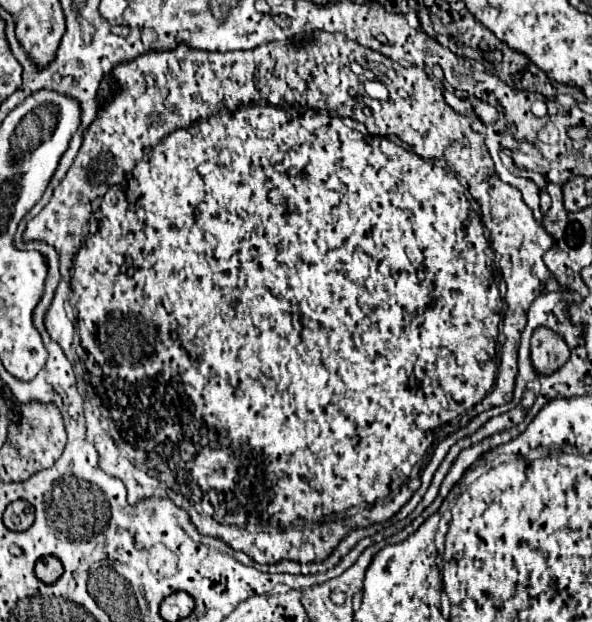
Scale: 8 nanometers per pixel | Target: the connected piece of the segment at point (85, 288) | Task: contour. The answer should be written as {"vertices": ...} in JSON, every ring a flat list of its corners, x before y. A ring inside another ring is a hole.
{"vertices":[[317,32,317,38,315,38,315,40,311,40,311,42,303,42,303,44,299,44,299,46,295,46,295,44,291,44,291,42,269,42,269,44,261,44,261,46,257,46,257,48,253,48,253,50,241,50,241,52,225,52,225,54,221,54,221,52,203,52,203,50,193,50,193,48,189,48,189,46,185,46,185,44,179,44,179,46,177,46,177,48,175,48,175,50,169,50,169,52,145,52,145,56,139,56,139,58,137,58,137,60,129,60,129,62,125,62,125,64,117,64,117,68,113,68,113,72,111,72,111,74,109,74,109,76,105,76,105,80,103,80,103,84,111,84,111,82,113,82,113,84,111,84,111,86,119,86,119,88,117,88,117,92,115,92,115,94,113,94,113,96,111,96,111,100,107,100,107,102,105,102,105,104,103,104,103,106,101,106,101,108,99,108,99,110,97,110,97,118,95,118,95,120,93,120,93,122,91,122,91,124,89,124,89,128,87,128,87,130,85,130,85,136,83,136,83,144,81,144,81,150,79,150,79,154,77,154,77,158,75,158,75,162,73,162,73,164,71,164,71,168,69,168,69,172,67,172,67,174,65,174,65,178,63,178,63,180,61,180,61,184,59,184,59,186,57,186,57,188,55,188,55,190,53,190,53,198,51,198,51,200,49,200,49,204,47,204,47,206,45,206,45,208,43,208,43,210,41,210,41,212,39,212,39,214,37,214,37,216,35,216,35,218,33,218,33,220,29,220,29,222,27,222,27,228,25,228,25,232,23,232,23,236,25,236,25,240,41,240,41,242,45,242,45,244,53,244,53,248,57,248,57,252,59,252,59,264,61,264,61,270,59,270,59,272,61,272,61,284,59,284,59,288,57,288,57,292,55,292,55,298,53,298,53,302,51,302,51,306,49,306,49,310,47,310,47,312,45,312,45,328,47,328,47,332,49,332,49,336,51,336,51,338,53,338,53,340,55,340,55,342,59,342,59,346,61,346,61,348,63,348,63,350,65,350,65,352,67,352,67,354,69,354,69,356,81,356,81,360,83,360,83,366,85,366,85,374,83,374,83,380,85,380,85,400,87,400,87,402,91,402,91,406,93,406,93,408,95,408,95,410,97,410,97,406,99,406,99,414,97,414,97,422,95,422,95,424,89,424,89,428,87,428,87,442,93,442,93,446,95,446,95,450,97,450,97,452,99,452,99,466,101,466,101,468,103,468,103,470,105,470,105,472,107,472,107,474,111,474,111,476,117,476,117,478,121,478,121,480,123,480,123,482,125,482,125,486,127,486,127,500,129,500,129,504,139,504,139,502,143,502,143,500,147,500,147,498,151,498,151,496,157,496,157,498,169,498,169,500,173,500,173,502,175,502,175,506,179,506,179,508,181,508,181,510,185,510,185,512,187,512,187,514,189,514,189,518,191,518,191,522,193,522,193,524,195,524,195,528,197,528,197,530,199,530,199,532,201,532,201,534,203,534,203,536,213,536,213,538,219,538,219,540,223,540,223,542,225,542,225,544,229,544,229,546,231,546,231,548,233,548,233,550,241,550,241,552,245,552,245,554,247,554,247,556,249,556,249,558,253,558,253,560,255,560,255,562,259,562,259,564,277,564,277,562,281,562,281,560,293,560,293,562,299,562,299,564,309,564,309,562,323,562,323,560,325,560,325,558,327,558,327,556,329,556,329,554,331,554,331,552,333,552,333,550,335,550,335,548,337,548,337,544,339,544,339,542,341,542,341,540,343,540,343,538,345,538,345,536,347,536,347,534,349,534,349,530,357,530,357,528,367,528,367,526,371,526,371,524,375,524,375,522,385,522,385,520,389,520,389,518,391,518,391,516,395,516,395,514,397,514,397,512,399,512,399,510,401,510,401,508,403,508,403,506,405,506,405,504,407,504,407,502,409,502,409,500,411,500,411,497,412,497,412,496,413,496,413,494,414,494,414,492,415,492,415,490,418,490,418,488,419,488,419,478,417,478,417,476,411,476,411,472,413,472,413,468,415,468,415,466,417,466,417,464,421,464,421,460,423,460,423,458,425,458,425,456,427,456,427,450,431,450,431,446,433,446,433,442,435,442,435,438,437,438,437,432,439,432,439,430,441,430,441,428,443,428,443,426,445,426,445,435,444,435,444,436,445,436,445,437,446,437,446,436,447,436,447,435,449,435,449,434,447,434,447,431,446,431,446,430,447,430,447,425,448,425,448,424,449,424,449,422,451,422,451,420,455,420,455,418,457,418,457,416,461,416,461,414,463,414,463,412,467,412,467,410,469,410,469,408,471,408,471,406,475,406,475,404,477,404,477,402,481,402,481,400,483,400,483,398,485,398,485,400,483,400,483,402,481,402,481,404,483,404,483,406,485,406,485,408,493,408,493,406,501,406,501,404,507,404,507,402,511,402,511,400,513,400,513,388,515,388,515,378,517,378,517,348,519,348,519,340,521,340,521,330,523,330,523,328,525,328,525,324,527,324,527,314,525,314,525,304,533,304,533,300,535,300,535,298,537,298,537,296,541,296,541,294,547,294,547,292,555,292,555,290,559,290,559,288,561,288,561,286,559,286,559,284,557,284,557,280,555,280,555,276,553,276,553,274,551,274,551,272,549,272,549,270,547,270,547,266,545,266,545,262,543,262,543,254,545,254,545,252,547,252,547,250,549,250,549,248,551,248,551,246,553,246,553,238,551,238,551,236,549,236,549,234,547,234,547,232,545,232,545,230,543,230,543,228,541,228,541,226,539,226,539,224,537,224,537,220,535,220,535,218,533,218,533,212,531,212,531,208,529,208,529,206,527,206,527,204,525,204,525,202,523,202,523,198,521,198,521,192,519,192,519,190,517,190,517,188,513,188,513,186,509,186,509,184,505,184,505,182,503,182,503,180,501,180,501,178,499,178,499,176,497,176,497,172,495,172,495,166,493,166,493,160,491,160,491,156,489,156,489,152,487,152,487,146,485,146,485,138,483,138,483,136,481,136,481,134,477,134,477,132,475,132,475,130,471,130,471,126,469,126,469,120,467,120,467,118,465,118,465,116,461,116,461,114,457,114,457,112,455,112,455,110,451,110,451,108,449,108,449,106,447,106,447,104,445,104,445,98,443,98,443,92,441,92,441,90,439,90,439,88,435,88,435,84,433,84,433,82,431,82,431,80,429,80,429,78,427,78,427,74,425,74,425,72,423,72,423,68,417,68,417,66,409,66,409,68,403,68,403,66,399,66,399,64,397,64,397,68,401,68,401,72,393,72,393,74,391,74,391,72,387,72,387,76,389,76,389,80,391,80,391,82,387,82,387,88,389,88,389,98,387,98,387,100,383,100,383,102,381,102,381,116,377,116,377,114,371,114,371,118,367,118,367,126,369,126,369,128,365,128,365,124,361,124,361,122,359,122,359,120,353,120,353,104,355,104,355,100,361,100,361,96,365,96,365,90,363,90,363,86,361,86,361,84,359,84,359,76,357,76,357,74,353,74,353,72,351,72,351,60,359,60,359,58,361,58,361,56,357,56,357,52,361,52,361,50,363,50,363,48,361,48,361,46,359,46,359,44,355,44,355,42,351,42,351,40,347,40,347,38,345,38,345,36,343,36,343,34,341,34,341,32,337,32,337,34,327,34,327,32],[455,172,457,172,457,174,463,174,463,178,465,178,465,180,467,180,467,184,469,184,469,192,471,192,471,196,473,196,473,198,475,198,475,200,477,200,477,202,479,202,479,206,481,206,481,214,483,214,483,224,485,224,485,226,487,226,487,230,489,230,489,232,491,232,491,244,493,244,493,248,491,248,491,244,489,244,489,240,487,240,487,238,485,238,485,230,483,230,483,224,481,224,481,218,479,218,479,214,477,214,477,212,475,212,475,206,473,206,473,202,471,202,471,198,469,198,469,192,467,192,467,188,465,188,465,180,457,180,457,174,455,174],[493,250,495,250,495,252,497,252,497,254,501,254,501,262,499,262,499,266,501,266,501,274,503,274,503,280,505,280,505,282,507,282,507,292,505,292,505,298,523,298,523,312,517,312,517,316,505,316,505,324,503,324,503,334,505,334,505,338,507,338,507,340,505,340,505,348,503,348,503,354,501,354,501,364,499,364,499,376,497,376,497,362,495,362,495,360,497,360,497,344,499,344,499,328,481,328,481,324,497,324,497,320,501,320,501,310,503,310,503,304,501,304,501,300,503,300,503,298,501,298,501,292,499,292,499,288,497,288,497,282,495,282,495,252,493,252],[69,282,71,282,71,298,69,298,69,304,71,304,71,306,73,306,73,322,71,322,71,320,69,320,69,318,67,318,67,310,65,310,65,306,67,306,67,292,69,292]]}

